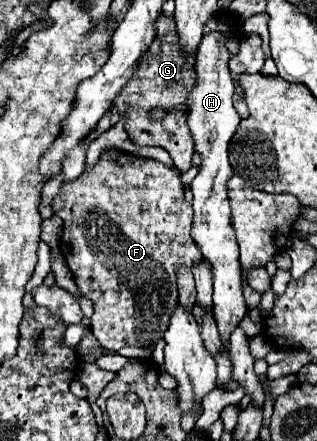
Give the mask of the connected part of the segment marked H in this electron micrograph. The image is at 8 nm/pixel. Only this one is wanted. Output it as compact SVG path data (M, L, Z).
M210 31L198 45L194 73L196 85L188 95L188 111L186 123L190 127L190 135L194 139L194 149L202 157L200 171L190 183L190 191L194 195L194 223L192 237L200 247L202 259L212 269L214 281L214 315L218 321L220 337L224 339L232 327L236 327L246 315L246 303L242 297L242 281L240 281L240 263L238 263L238 243L230 223L230 205L228 205L228 179L232 177L232 167L228 161L228 143L240 123L240 115L234 109L234 83L228 71L228 47L224 47L224 35L220 31Z

